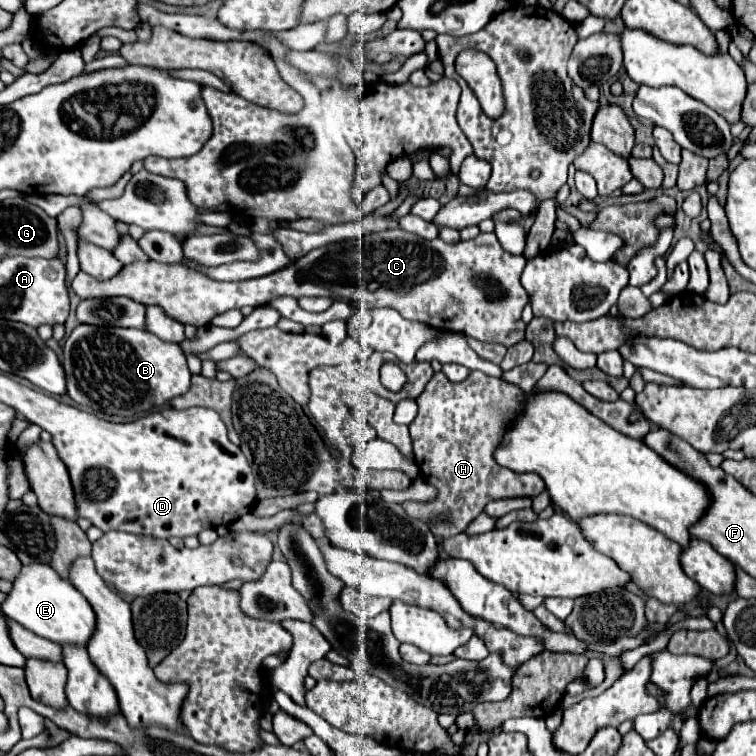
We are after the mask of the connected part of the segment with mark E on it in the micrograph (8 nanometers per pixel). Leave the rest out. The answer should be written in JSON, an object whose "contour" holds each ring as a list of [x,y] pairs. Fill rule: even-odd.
{"contour":[[[45,563],[21,567],[21,573],[15,577],[11,591],[1,603],[1,611],[5,611],[7,617],[15,619],[19,625],[33,631],[35,635],[55,641],[59,645],[87,645],[89,637],[95,631],[95,613],[87,599],[67,579],[57,577],[57,573]]]}

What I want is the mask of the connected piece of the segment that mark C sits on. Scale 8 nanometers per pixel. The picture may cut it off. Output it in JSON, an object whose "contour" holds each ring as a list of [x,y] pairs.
{"contour":[[[391,229],[381,231],[379,235],[367,235],[363,239],[355,241],[341,241],[331,243],[319,249],[309,251],[305,257],[295,261],[293,265],[255,279],[245,281],[215,281],[203,273],[197,273],[193,269],[179,265],[165,265],[155,261],[135,261],[129,265],[123,265],[123,269],[107,281],[97,281],[95,277],[89,277],[87,273],[79,271],[73,279],[73,291],[81,299],[91,297],[129,297],[145,307],[157,305],[167,313],[167,317],[177,319],[183,325],[193,327],[205,327],[215,315],[221,315],[229,309],[241,309],[245,305],[261,307],[277,297],[329,297],[333,301],[349,303],[357,309],[397,309],[401,317],[409,321],[421,321],[433,329],[441,331],[455,331],[465,333],[471,339],[483,341],[483,343],[499,343],[505,347],[517,345],[525,339],[525,323],[521,319],[521,313],[525,305],[529,303],[529,293],[521,285],[519,277],[525,269],[525,257],[523,255],[511,255],[507,253],[495,233],[479,233],[475,239],[459,241],[459,243],[445,243],[443,239],[423,239],[415,233],[407,233],[403,229]]]}

